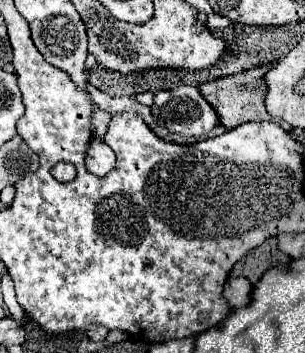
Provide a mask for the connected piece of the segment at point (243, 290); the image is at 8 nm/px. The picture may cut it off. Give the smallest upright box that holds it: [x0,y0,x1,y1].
[224,278,254,308]

